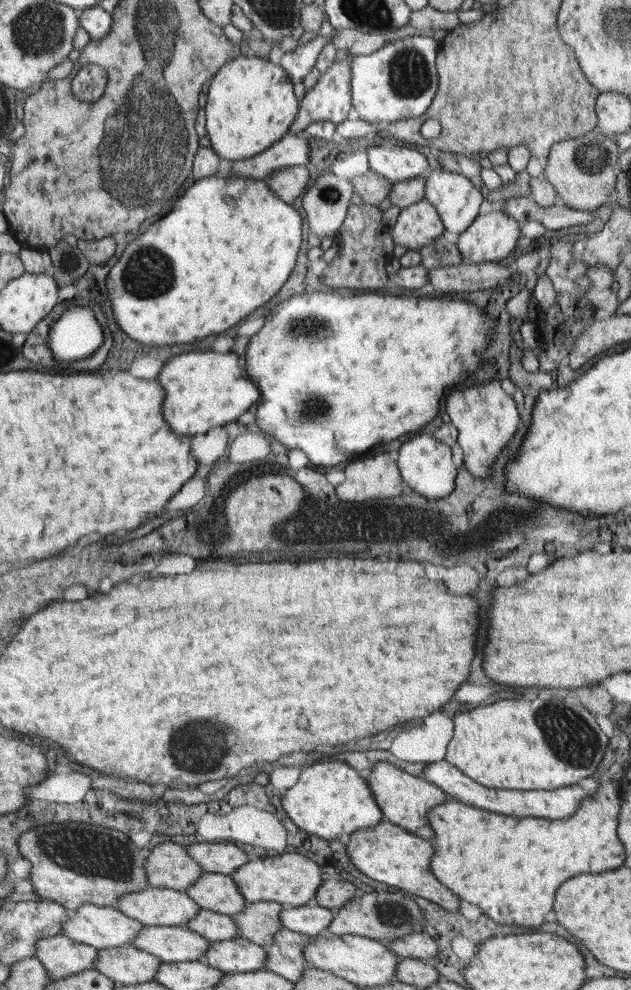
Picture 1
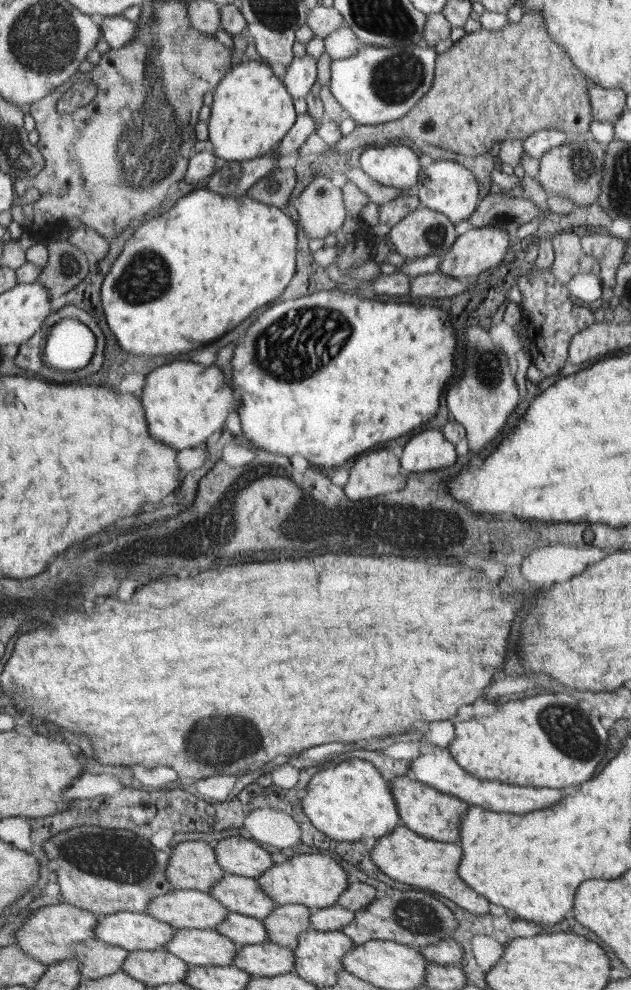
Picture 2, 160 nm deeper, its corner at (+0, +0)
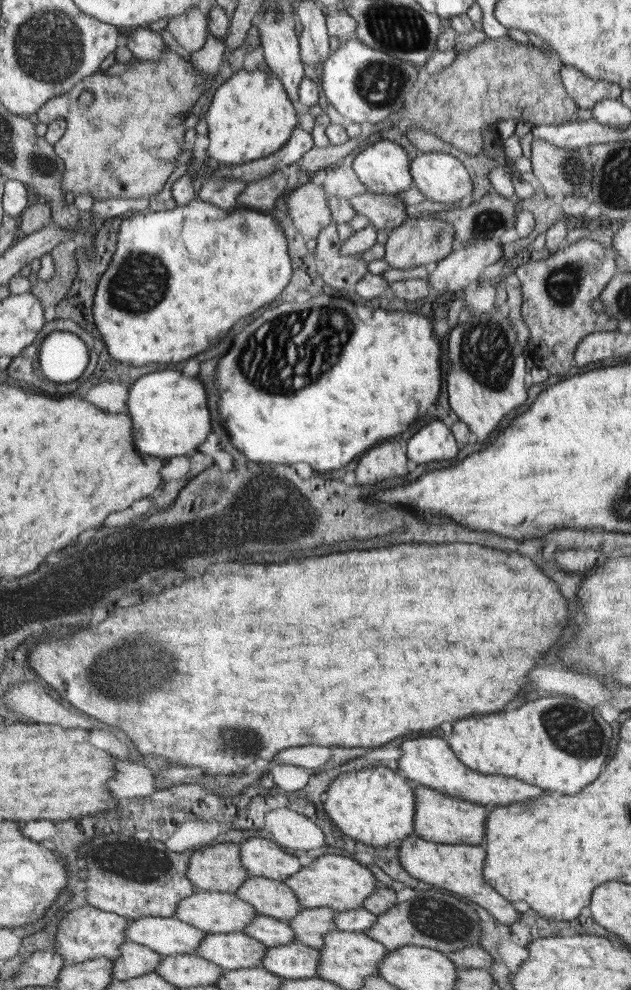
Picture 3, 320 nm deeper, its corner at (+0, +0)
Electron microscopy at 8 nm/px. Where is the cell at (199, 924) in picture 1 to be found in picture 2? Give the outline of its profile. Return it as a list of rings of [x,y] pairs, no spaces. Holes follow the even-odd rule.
[[[229,912],[229,916],[215,928],[238,946],[258,945],[269,940],[265,924],[256,917]]]

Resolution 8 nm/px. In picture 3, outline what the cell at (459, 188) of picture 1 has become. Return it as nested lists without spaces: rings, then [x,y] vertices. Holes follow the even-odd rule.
[[[445,152],[418,154],[410,163],[414,185],[434,202],[469,201],[472,179],[462,162]]]

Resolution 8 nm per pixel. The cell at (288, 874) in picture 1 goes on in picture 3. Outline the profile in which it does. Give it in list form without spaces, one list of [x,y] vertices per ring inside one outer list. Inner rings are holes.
[[[320,855],[284,882],[295,892],[304,909],[328,907],[337,911],[363,908],[363,902],[376,890],[376,876],[356,859],[342,855]]]

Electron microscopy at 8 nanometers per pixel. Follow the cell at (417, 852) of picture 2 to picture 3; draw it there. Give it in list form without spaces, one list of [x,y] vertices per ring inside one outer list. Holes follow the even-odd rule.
[[[413,831],[411,836],[402,840],[399,847],[400,862],[410,876],[432,884],[435,888],[440,888],[445,892],[476,902],[503,924],[511,925],[523,916],[522,913],[516,911],[513,903],[492,888],[484,878],[483,864],[487,852],[483,845],[438,844],[420,838]]]

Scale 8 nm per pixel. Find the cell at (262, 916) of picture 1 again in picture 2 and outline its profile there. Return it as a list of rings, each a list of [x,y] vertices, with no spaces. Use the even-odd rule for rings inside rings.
[[[303,904],[278,905],[262,920],[269,940],[278,946],[296,949],[301,932],[311,928],[311,909]]]

